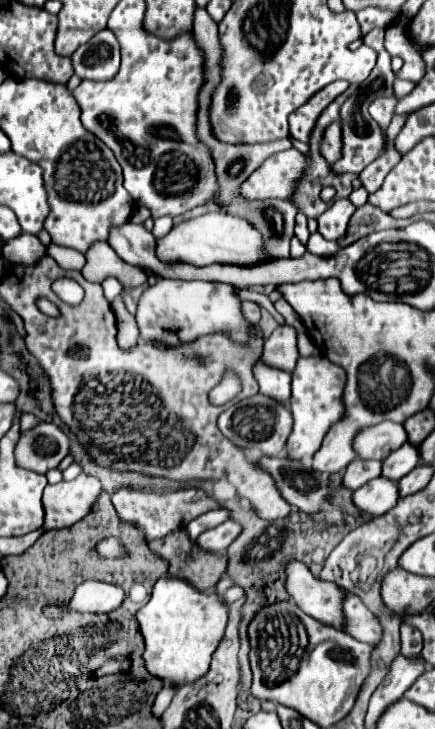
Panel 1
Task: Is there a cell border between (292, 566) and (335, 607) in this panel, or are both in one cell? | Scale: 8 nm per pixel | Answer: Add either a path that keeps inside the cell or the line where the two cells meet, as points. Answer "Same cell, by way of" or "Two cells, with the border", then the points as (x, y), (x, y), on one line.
Same cell, by way of (319, 585), (335, 599)

